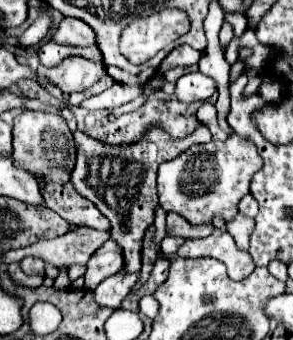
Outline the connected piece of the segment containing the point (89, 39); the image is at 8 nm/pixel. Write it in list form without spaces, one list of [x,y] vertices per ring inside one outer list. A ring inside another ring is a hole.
[[[65,17],[53,33],[53,41],[61,45],[77,45],[77,47],[95,47],[95,35],[93,29],[87,27],[87,23],[81,23],[79,19]]]

